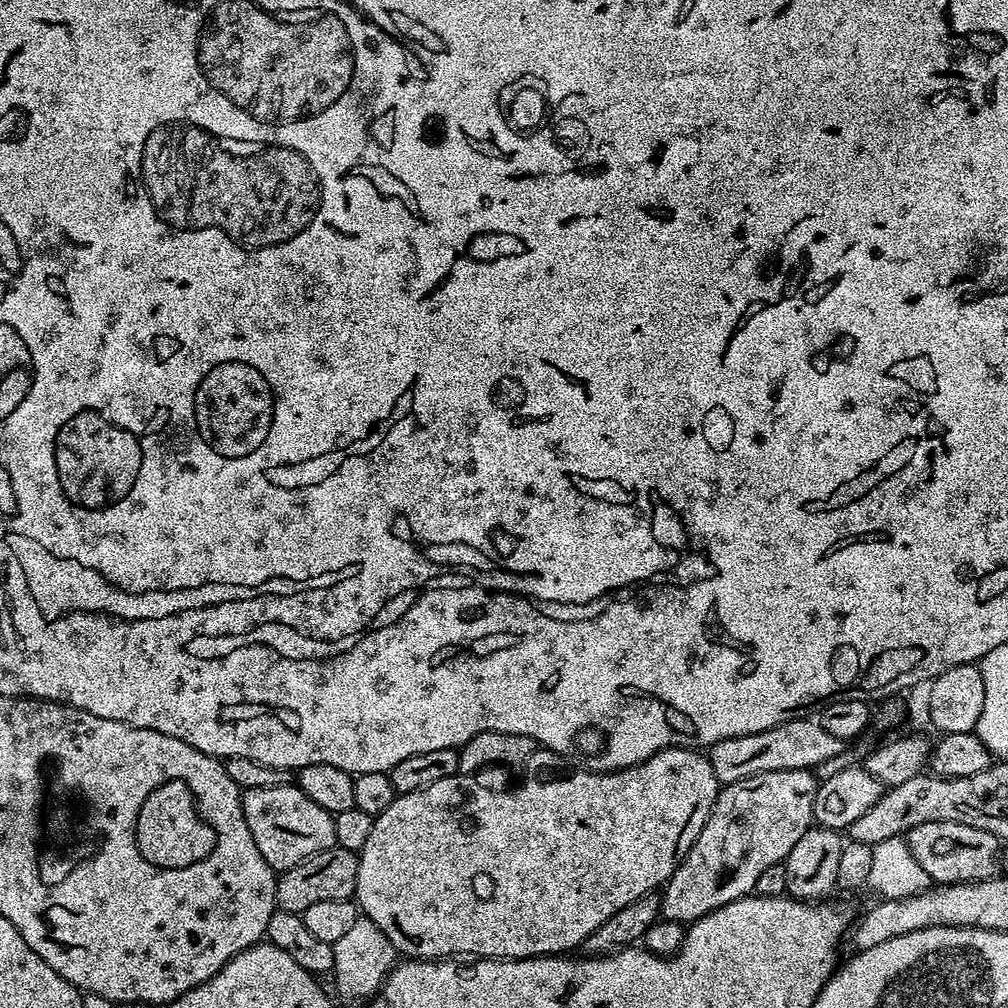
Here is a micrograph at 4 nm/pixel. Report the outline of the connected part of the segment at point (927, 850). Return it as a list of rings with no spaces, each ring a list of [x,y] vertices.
[[[954,821],[924,822],[908,829],[904,839],[912,856],[933,883],[953,884],[988,880],[999,873],[1002,851],[1000,840],[984,829]]]

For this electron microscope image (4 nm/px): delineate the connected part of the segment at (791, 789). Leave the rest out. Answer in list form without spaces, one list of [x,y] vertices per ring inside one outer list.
[[[807,768],[790,770],[766,770],[750,778],[742,778],[733,784],[723,785],[716,793],[716,801],[702,826],[701,833],[690,846],[684,863],[674,870],[667,884],[663,885],[662,898],[672,898],[674,922],[687,926],[702,918],[706,913],[718,910],[743,896],[751,896],[757,891],[756,883],[763,878],[764,872],[772,867],[783,865],[784,860],[794,850],[798,838],[813,827],[812,810],[818,787],[815,771]]]

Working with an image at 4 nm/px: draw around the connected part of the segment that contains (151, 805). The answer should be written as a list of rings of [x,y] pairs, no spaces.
[[[181,780],[163,783],[146,796],[139,810],[135,838],[142,856],[164,869],[184,869],[197,864],[208,857],[216,845],[213,828],[201,818],[193,792]]]

